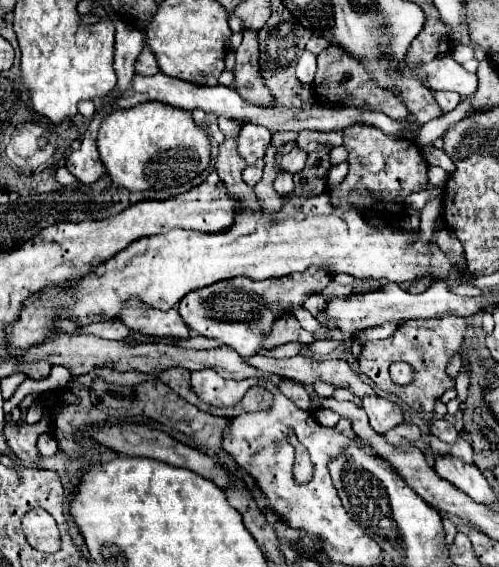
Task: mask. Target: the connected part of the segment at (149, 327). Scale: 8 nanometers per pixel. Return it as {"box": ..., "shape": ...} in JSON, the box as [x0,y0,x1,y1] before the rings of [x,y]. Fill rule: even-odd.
{"box":[121,302,189,338],"shape":[[[129,302],[123,308],[121,320],[141,334],[189,338],[189,328],[183,322],[183,318],[179,316],[177,308],[161,312],[161,310],[153,310],[153,308],[141,308],[139,304]]]}

